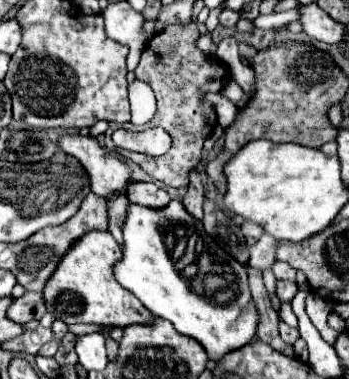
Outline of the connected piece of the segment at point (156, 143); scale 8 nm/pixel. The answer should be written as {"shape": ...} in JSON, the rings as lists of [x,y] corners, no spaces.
{"shape":[[[117,129],[113,133],[113,143],[121,149],[145,155],[163,155],[171,147],[171,137],[165,129],[143,129],[143,131]]]}

